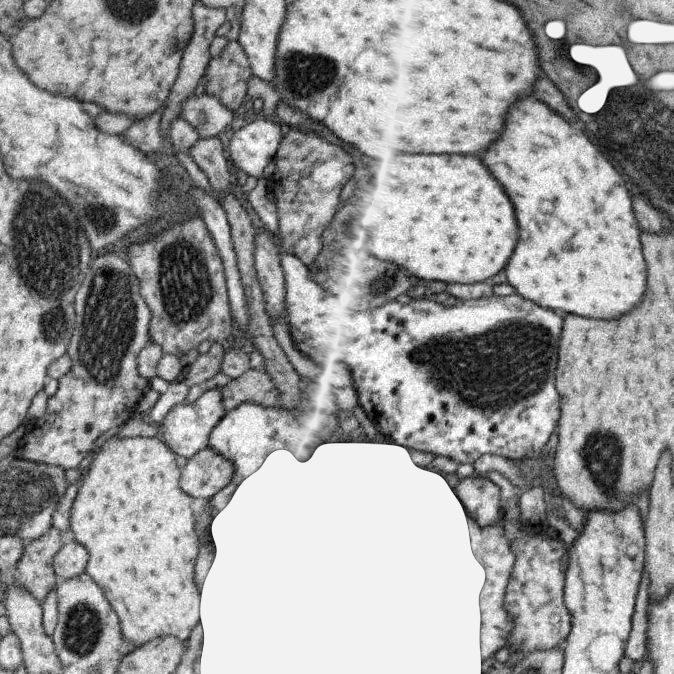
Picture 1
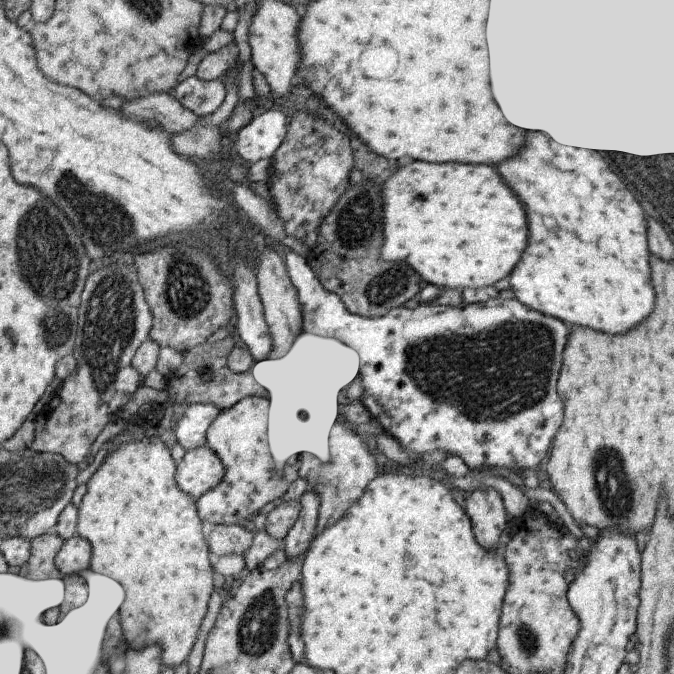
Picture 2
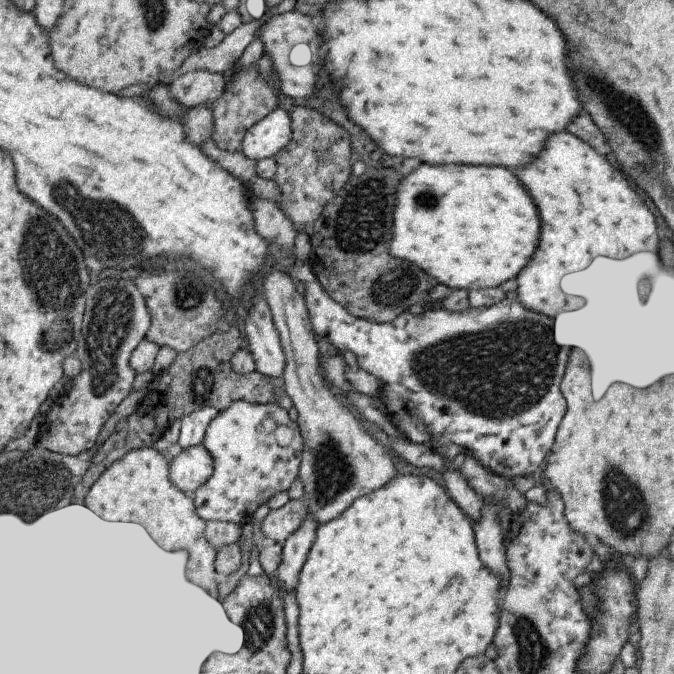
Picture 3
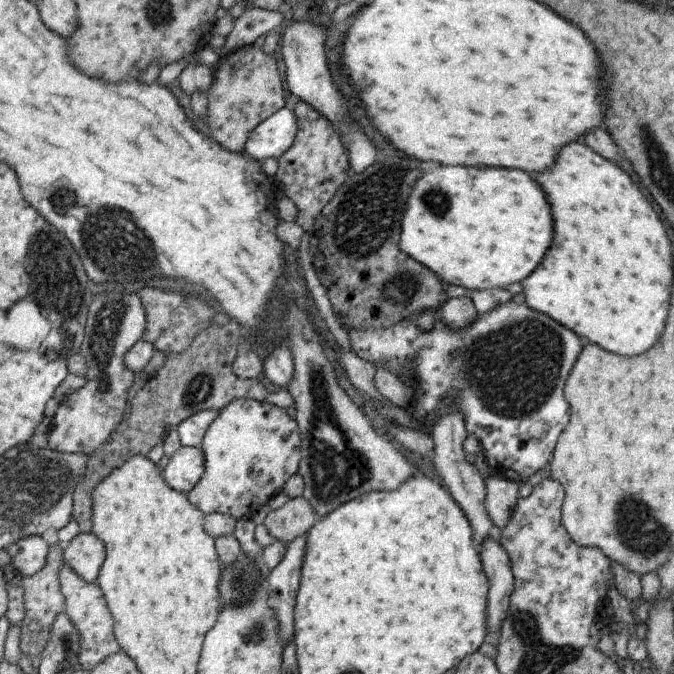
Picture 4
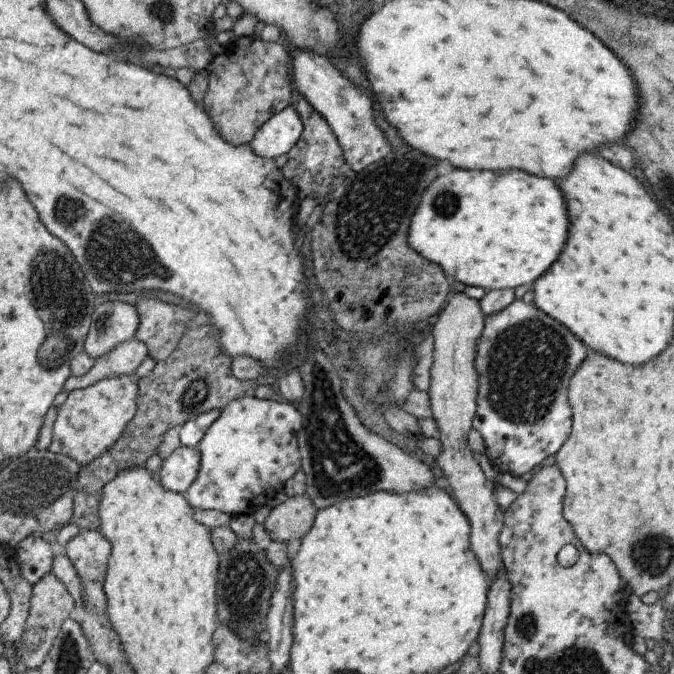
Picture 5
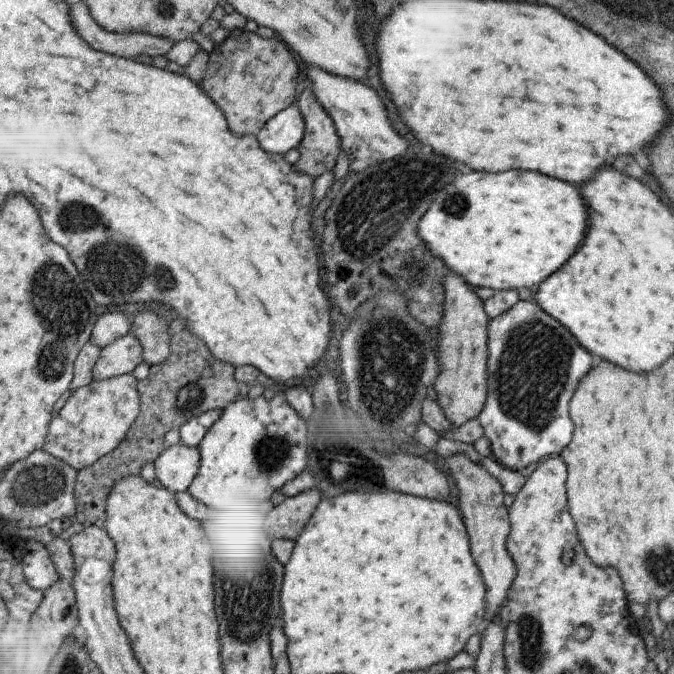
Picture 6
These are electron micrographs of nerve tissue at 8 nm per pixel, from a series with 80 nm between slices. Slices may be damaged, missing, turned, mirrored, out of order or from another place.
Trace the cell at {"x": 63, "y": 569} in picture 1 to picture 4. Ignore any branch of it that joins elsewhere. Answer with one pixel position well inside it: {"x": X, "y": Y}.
{"x": 84, "y": 555}

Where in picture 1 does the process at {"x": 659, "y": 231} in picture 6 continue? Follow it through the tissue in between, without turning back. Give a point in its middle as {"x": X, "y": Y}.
{"x": 578, "y": 250}

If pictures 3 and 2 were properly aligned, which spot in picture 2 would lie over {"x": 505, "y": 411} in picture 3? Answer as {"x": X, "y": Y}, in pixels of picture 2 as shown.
{"x": 505, "y": 411}

